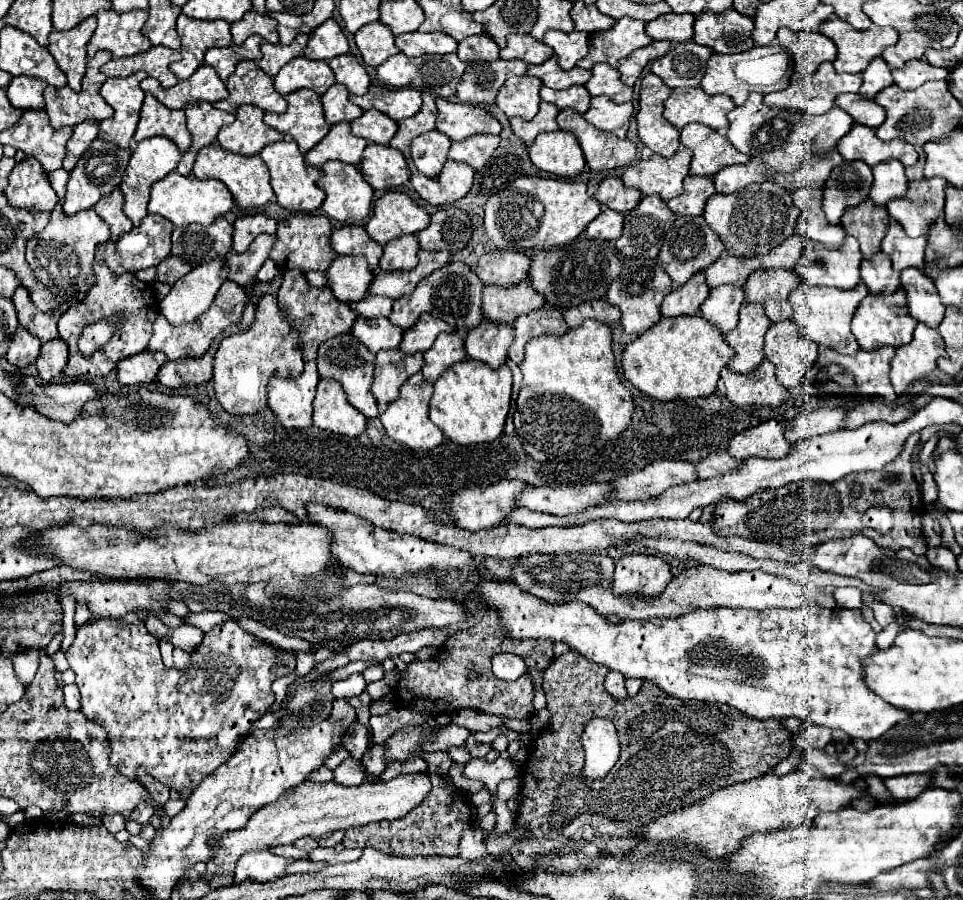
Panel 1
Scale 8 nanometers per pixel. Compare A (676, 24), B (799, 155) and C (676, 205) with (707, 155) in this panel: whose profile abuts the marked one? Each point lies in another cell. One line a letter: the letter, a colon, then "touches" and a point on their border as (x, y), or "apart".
A: apart
B: touches (735, 147)
C: touches (700, 175)

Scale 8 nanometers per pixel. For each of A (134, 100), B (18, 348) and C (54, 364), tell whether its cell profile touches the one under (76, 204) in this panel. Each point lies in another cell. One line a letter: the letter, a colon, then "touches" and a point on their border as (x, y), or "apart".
A: touches (114, 143)
B: apart
C: apart

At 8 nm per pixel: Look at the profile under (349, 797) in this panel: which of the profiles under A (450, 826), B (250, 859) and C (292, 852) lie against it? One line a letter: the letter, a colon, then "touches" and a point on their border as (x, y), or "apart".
A: touches (399, 818)
B: touches (251, 851)
C: touches (281, 845)

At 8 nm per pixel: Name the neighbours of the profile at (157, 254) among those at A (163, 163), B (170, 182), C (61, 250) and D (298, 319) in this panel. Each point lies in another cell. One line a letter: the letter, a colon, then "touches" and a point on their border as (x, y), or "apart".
A: touches (141, 221)
B: touches (163, 217)
C: touches (97, 246)
D: apart

